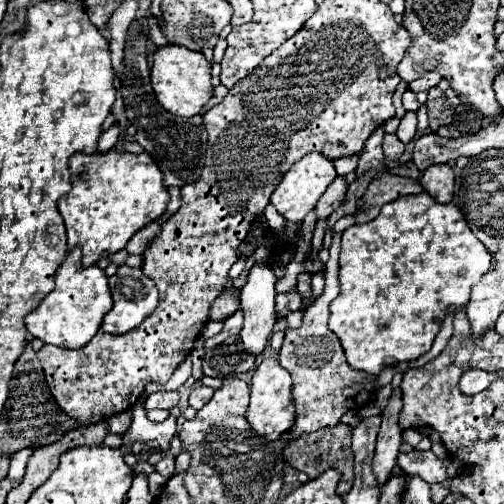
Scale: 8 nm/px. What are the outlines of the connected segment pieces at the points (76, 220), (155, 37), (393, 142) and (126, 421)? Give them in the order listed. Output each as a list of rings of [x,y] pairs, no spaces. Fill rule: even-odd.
[[[147,152],[73,154],[69,172],[73,188],[59,198],[59,212],[67,226],[67,250],[81,248],[83,266],[93,266],[99,258],[123,250],[135,232],[157,220],[167,208],[169,192],[163,186],[163,174]]]
[[[149,17],[146,19],[149,24],[149,36],[150,39],[158,48],[165,47],[168,45],[168,41],[165,36],[161,33],[160,26],[156,17]]]
[[[385,134],[383,152],[385,152],[385,158],[387,160],[399,160],[401,154],[405,152],[405,144],[395,134]]]
[[[131,410],[121,412],[121,414],[117,414],[117,416],[113,416],[113,418],[109,420],[111,432],[123,432],[123,430],[127,430],[129,424],[131,424]]]

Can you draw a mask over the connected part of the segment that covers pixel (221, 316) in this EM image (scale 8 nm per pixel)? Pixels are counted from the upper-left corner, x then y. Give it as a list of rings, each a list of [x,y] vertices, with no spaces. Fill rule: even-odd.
[[[233,288],[229,292],[223,292],[211,306],[209,318],[211,320],[225,320],[227,316],[231,316],[235,310],[239,308],[239,302],[233,296]]]

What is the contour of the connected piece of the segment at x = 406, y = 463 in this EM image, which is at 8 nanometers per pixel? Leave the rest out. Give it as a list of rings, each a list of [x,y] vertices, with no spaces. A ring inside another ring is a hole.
[[[413,450],[409,454],[399,454],[397,466],[411,476],[419,476],[427,484],[439,484],[463,472],[463,462],[455,458],[439,460],[431,450],[429,452]]]

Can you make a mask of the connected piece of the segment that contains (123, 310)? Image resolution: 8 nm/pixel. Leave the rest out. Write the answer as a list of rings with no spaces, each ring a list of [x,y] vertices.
[[[119,266],[117,274],[109,278],[109,288],[111,288],[111,296],[113,296],[113,308],[103,318],[103,326],[101,326],[103,332],[127,334],[135,326],[139,326],[149,314],[155,312],[157,286],[141,270],[135,270],[135,268],[129,268],[129,266]]]

